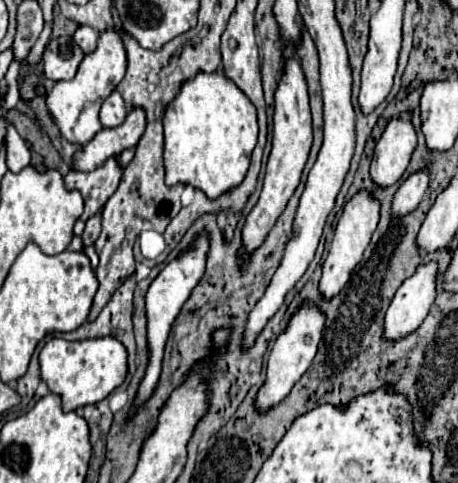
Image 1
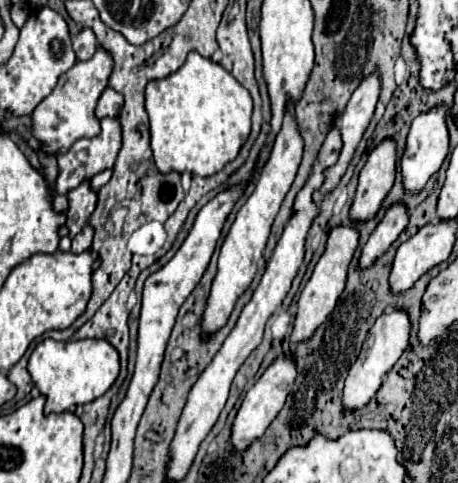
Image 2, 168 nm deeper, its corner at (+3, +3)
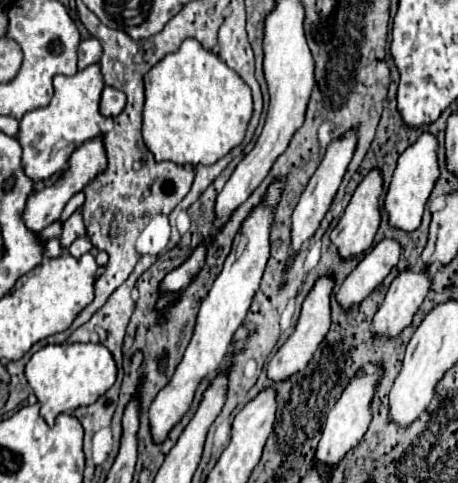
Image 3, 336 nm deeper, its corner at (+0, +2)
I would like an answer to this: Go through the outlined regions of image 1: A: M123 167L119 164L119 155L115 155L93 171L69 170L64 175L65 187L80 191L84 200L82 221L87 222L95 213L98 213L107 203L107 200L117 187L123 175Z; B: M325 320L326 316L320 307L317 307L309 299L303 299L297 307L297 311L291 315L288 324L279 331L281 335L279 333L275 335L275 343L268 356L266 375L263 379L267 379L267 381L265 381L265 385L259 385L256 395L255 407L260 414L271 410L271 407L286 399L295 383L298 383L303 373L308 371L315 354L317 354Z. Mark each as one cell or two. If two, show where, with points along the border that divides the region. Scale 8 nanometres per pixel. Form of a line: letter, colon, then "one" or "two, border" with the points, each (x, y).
A: one
B: one

